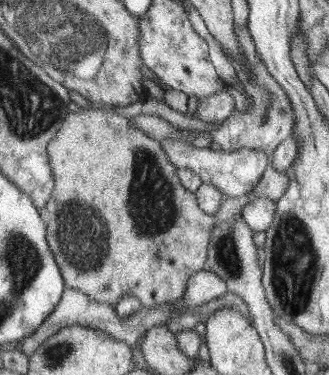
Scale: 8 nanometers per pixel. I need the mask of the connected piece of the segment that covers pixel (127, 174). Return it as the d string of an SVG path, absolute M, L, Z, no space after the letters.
M100 104L65 117L49 144L49 161L55 177L53 201L49 200L40 210L45 224L49 221L49 245L53 245L53 253L57 253L57 265L67 287L85 293L88 300L99 305L115 306L126 294L137 297L143 308L181 299L191 275L203 270L208 261L209 241L215 223L233 223L242 219L241 211L251 199L266 198L276 202L288 191L289 184L287 170L277 171L269 164L261 182L249 194L228 196L215 215L211 215L197 205L195 192L179 185L177 166L169 161L160 142L147 136L144 130L137 129L133 117L121 116L113 106Z

